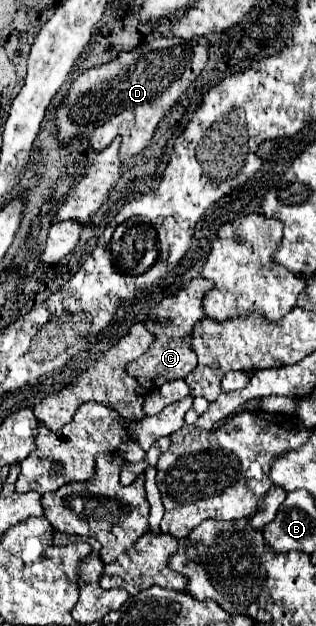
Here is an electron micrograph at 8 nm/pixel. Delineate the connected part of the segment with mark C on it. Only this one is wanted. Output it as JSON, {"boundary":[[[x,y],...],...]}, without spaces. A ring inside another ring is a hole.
{"boundary":[[[200,277],[200,279],[192,279],[188,283],[184,283],[184,289],[180,289],[174,297],[166,297],[162,299],[162,303],[158,307],[154,307],[152,315],[148,315],[146,327],[150,333],[156,335],[152,347],[148,349],[148,353],[144,353],[140,359],[128,363],[128,373],[132,373],[140,385],[144,385],[144,379],[152,385],[152,389],[158,389],[162,383],[166,381],[174,381],[174,379],[184,379],[188,373],[192,373],[192,369],[196,369],[198,361],[196,361],[196,353],[192,349],[192,329],[206,319],[204,307],[202,307],[202,299],[206,295],[206,291],[210,291],[214,285],[212,281]]]}

